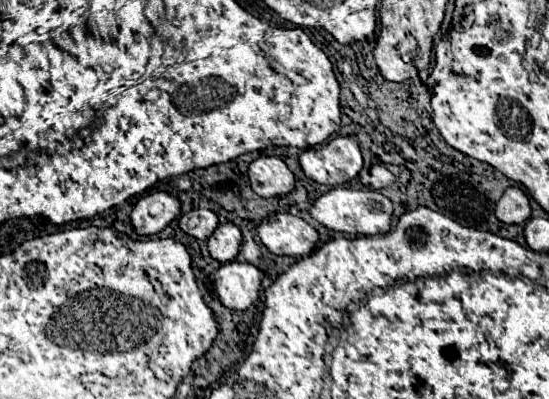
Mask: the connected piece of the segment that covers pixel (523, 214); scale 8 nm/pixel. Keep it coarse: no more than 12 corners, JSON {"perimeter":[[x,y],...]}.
{"perimeter":[[507,188],[495,204],[497,220],[523,224],[531,216],[529,198]]}

